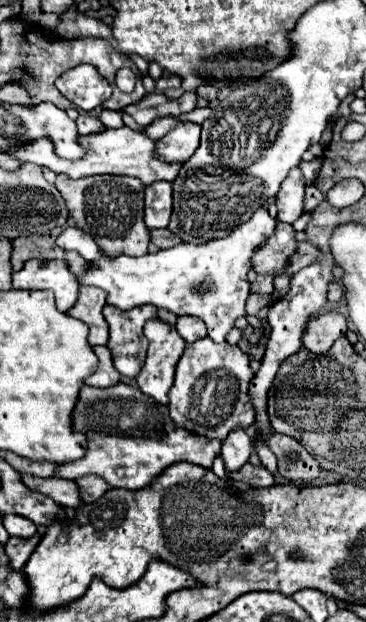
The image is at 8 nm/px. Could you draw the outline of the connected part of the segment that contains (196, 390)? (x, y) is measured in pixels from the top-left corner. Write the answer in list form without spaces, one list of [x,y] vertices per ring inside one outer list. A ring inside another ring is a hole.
[[[201,338],[193,344],[185,344],[185,352],[177,364],[175,384],[169,390],[169,414],[179,428],[187,428],[201,436],[225,440],[227,434],[241,426],[249,428],[255,420],[251,402],[247,400],[247,384],[253,372],[249,368],[249,356],[239,346],[229,342],[215,344],[211,338]]]

